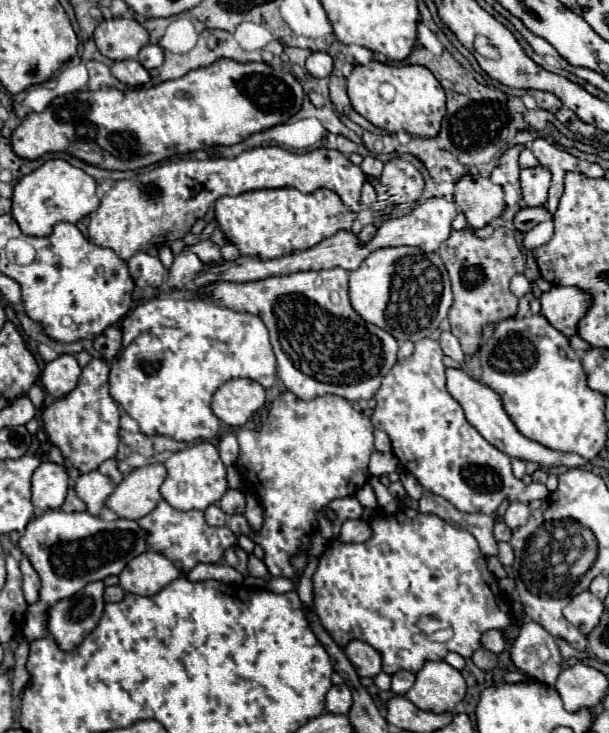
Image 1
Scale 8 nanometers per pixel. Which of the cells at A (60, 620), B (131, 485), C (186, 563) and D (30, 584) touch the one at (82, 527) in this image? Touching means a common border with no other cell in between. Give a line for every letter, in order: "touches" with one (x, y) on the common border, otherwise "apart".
A: touches (67, 598)
B: touches (125, 518)
C: touches (146, 531)
D: touches (36, 573)

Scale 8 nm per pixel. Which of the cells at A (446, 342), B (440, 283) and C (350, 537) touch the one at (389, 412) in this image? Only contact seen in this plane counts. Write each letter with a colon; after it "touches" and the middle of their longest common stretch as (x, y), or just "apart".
A: touches (441, 348)
B: touches (422, 339)
C: apart

